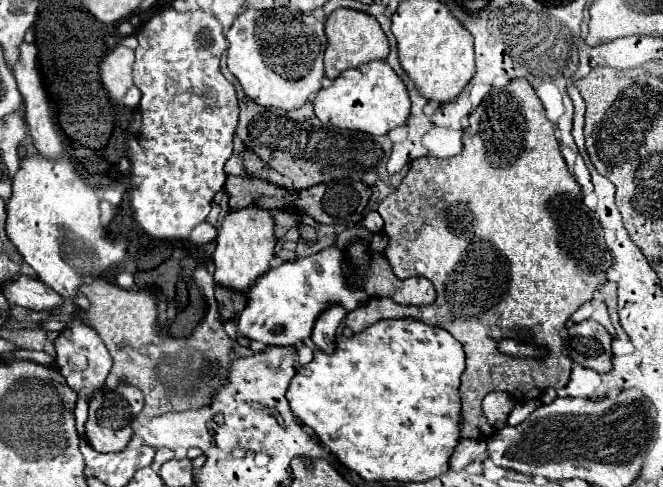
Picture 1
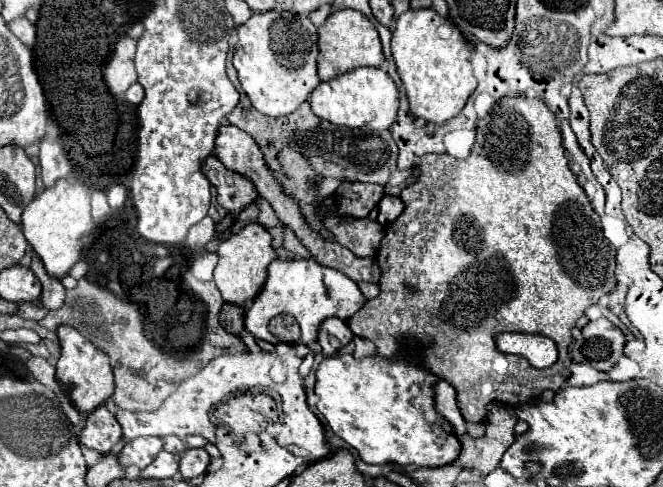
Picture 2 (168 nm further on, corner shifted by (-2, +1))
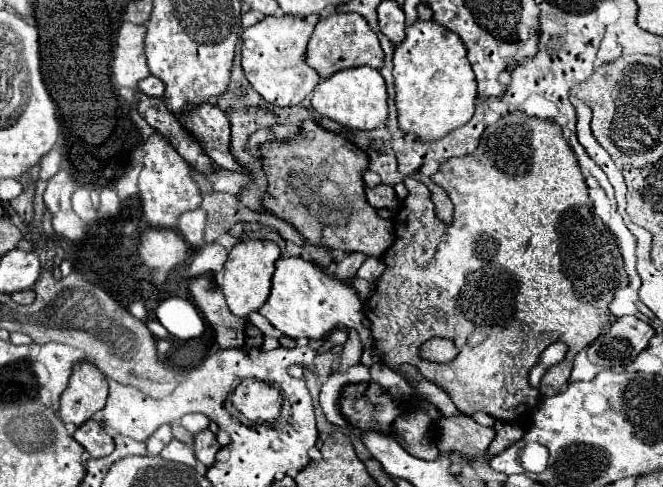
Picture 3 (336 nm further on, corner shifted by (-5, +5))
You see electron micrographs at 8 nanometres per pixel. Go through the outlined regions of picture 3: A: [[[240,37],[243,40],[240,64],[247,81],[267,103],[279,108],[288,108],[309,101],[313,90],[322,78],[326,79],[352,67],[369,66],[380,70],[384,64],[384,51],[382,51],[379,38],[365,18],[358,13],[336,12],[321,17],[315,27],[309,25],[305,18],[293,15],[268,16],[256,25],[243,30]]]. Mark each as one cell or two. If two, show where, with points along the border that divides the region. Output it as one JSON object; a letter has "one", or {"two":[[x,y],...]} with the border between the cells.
{"A":{"two":[[314,27],[306,44],[304,60],[322,77]]}}

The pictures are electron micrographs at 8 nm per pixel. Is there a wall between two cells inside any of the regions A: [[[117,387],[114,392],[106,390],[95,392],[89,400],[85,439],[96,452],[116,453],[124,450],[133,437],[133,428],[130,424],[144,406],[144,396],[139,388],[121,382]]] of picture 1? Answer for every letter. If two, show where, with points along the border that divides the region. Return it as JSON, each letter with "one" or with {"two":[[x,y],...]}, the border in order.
{"A":"one"}

